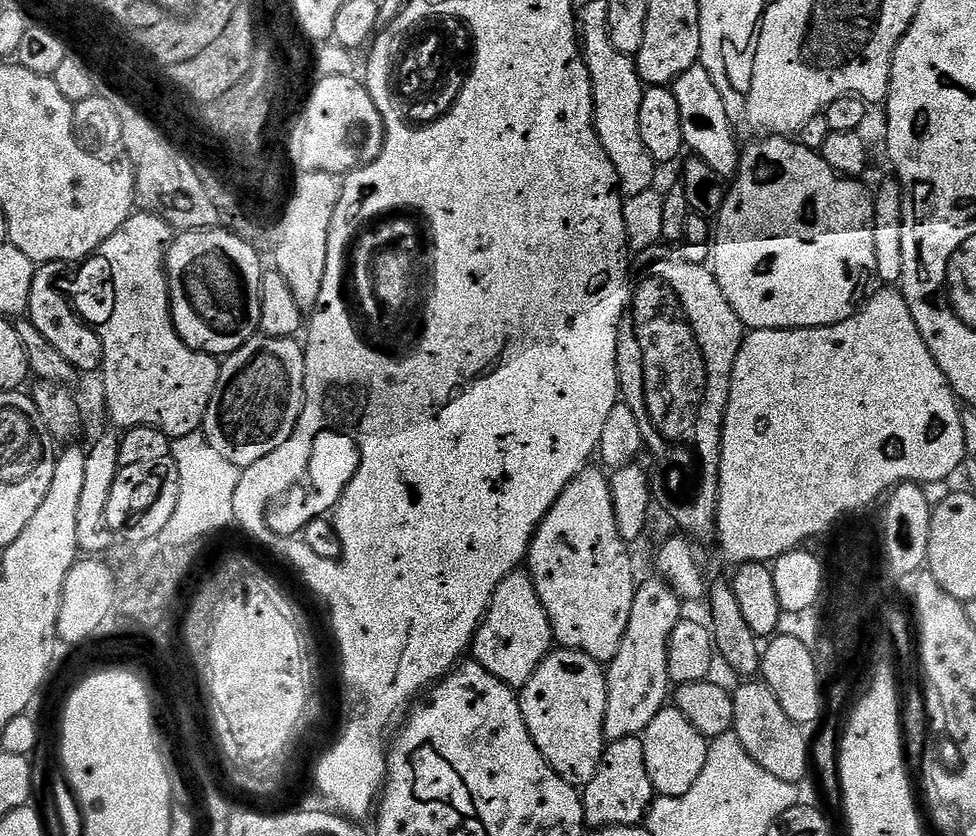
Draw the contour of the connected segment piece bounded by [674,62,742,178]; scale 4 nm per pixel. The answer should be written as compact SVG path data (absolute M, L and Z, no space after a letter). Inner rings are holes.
M696 62L684 69L674 81L678 110L682 114L684 143L695 155L706 158L714 166L717 177L731 177L740 163L741 145L736 145L736 132L732 129L732 116L728 104L720 93L721 85L703 63Z

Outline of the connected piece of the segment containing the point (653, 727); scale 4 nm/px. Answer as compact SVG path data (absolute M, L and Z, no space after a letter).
M665 706L654 718L654 722L650 722L650 726L646 726L642 739L644 741L644 753L646 754L646 774L650 774L652 787L659 795L681 796L694 786L694 782L698 782L698 778L706 766L709 741L677 708Z

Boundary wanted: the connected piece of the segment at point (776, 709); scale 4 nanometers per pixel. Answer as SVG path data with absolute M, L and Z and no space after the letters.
M756 678L741 684L744 685L732 692L732 727L738 742L742 742L746 754L750 754L750 758L754 758L754 762L758 762L762 770L774 774L774 778L782 782L799 785L800 779L810 772L810 740L804 737L807 736L805 729L795 724L786 714L786 710L782 710L778 698L774 698L774 690L770 690L768 684Z

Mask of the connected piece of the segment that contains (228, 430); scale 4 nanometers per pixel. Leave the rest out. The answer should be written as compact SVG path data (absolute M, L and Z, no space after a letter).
M256 336L246 341L237 352L223 357L216 383L214 409L225 434L238 447L248 448L274 435L288 415L291 417L299 413L305 399L306 367L301 341Z

